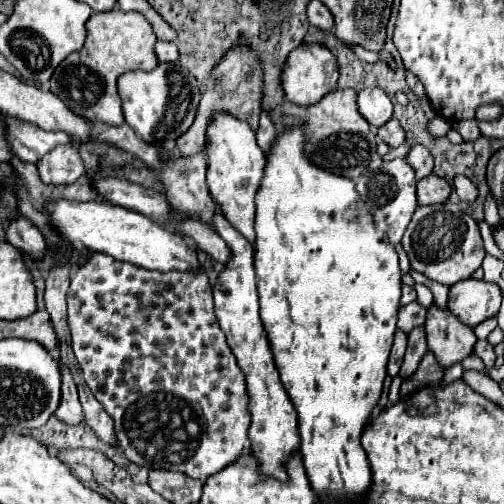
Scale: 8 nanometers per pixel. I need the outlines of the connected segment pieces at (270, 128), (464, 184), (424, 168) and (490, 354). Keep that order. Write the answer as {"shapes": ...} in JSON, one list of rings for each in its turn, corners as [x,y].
{"shapes":[[[[262,113],[262,117],[260,117],[260,127],[258,127],[258,131],[256,131],[256,137],[258,137],[260,149],[262,149],[264,155],[268,157],[268,155],[270,155],[270,149],[272,149],[272,143],[274,143],[274,125],[272,125],[268,113]]],[[[456,175],[454,177],[454,187],[456,187],[458,197],[462,201],[466,201],[466,203],[472,203],[476,199],[476,195],[478,195],[476,185],[468,177],[464,177],[464,175]]],[[[414,145],[406,157],[406,161],[414,167],[414,173],[416,173],[416,179],[424,179],[426,175],[432,173],[432,155],[430,151],[424,147],[424,145]]],[[[476,341],[476,345],[474,345],[474,353],[484,361],[486,369],[494,367],[494,359],[496,359],[496,355],[494,355],[494,347],[492,347],[488,341]]]]}

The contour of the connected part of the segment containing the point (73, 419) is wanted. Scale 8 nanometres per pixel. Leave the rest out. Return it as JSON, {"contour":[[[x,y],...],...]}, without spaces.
{"contour":[[[62,365],[62,401],[54,415],[58,417],[58,421],[64,421],[66,425],[80,425],[84,421],[76,383],[72,381],[70,369],[66,365]]]}

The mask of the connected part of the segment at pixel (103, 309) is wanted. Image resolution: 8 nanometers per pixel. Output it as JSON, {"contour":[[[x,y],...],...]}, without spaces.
{"contour":[[[94,253],[94,257],[88,259],[88,263],[72,275],[72,283],[68,289],[68,325],[72,333],[72,351],[80,363],[84,381],[88,383],[94,397],[104,405],[106,413],[116,423],[116,437],[122,453],[136,465],[148,467],[148,469],[168,469],[168,471],[180,471],[192,479],[206,481],[208,477],[220,473],[220,469],[226,469],[240,457],[244,449],[248,449],[248,425],[250,425],[250,413],[248,413],[248,395],[246,395],[246,383],[242,371],[236,367],[236,359],[226,343],[226,337],[216,321],[214,315],[214,301],[212,301],[212,287],[208,285],[208,277],[204,269],[198,271],[148,271],[136,265],[120,263],[108,255]]]}

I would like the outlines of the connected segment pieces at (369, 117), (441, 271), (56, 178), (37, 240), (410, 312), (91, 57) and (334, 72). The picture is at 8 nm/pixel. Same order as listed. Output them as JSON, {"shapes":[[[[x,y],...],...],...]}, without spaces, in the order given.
{"shapes":[[[[368,87],[358,93],[358,109],[372,127],[382,127],[392,117],[392,101],[380,87]]],[[[446,201],[444,205],[418,207],[402,237],[402,247],[408,253],[410,267],[414,271],[448,287],[472,277],[486,255],[478,223],[466,211],[462,211],[460,205],[450,201]]],[[[70,145],[56,147],[52,153],[44,155],[36,167],[46,185],[70,185],[84,173],[82,159]]],[[[22,215],[8,225],[6,241],[12,243],[16,249],[20,249],[34,263],[40,261],[40,257],[44,257],[46,241],[44,241],[42,233],[28,219],[24,219]]],[[[412,301],[398,309],[398,329],[404,331],[406,335],[414,327],[424,327],[424,321],[426,321],[426,309],[418,301]]],[[[112,9],[110,13],[92,13],[86,21],[86,31],[88,35],[84,47],[70,53],[56,67],[56,73],[50,79],[50,91],[56,93],[64,105],[68,105],[68,109],[80,117],[104,125],[122,125],[124,115],[116,91],[116,79],[128,71],[152,71],[156,67],[156,35],[152,33],[152,27],[144,15],[136,11],[124,13],[118,9]]],[[[304,43],[302,47],[296,47],[288,55],[288,61],[284,63],[284,77],[280,77],[280,81],[284,85],[286,101],[296,103],[300,107],[314,105],[328,91],[332,91],[336,87],[336,81],[338,81],[338,63],[336,63],[336,57],[324,45]]]]}

